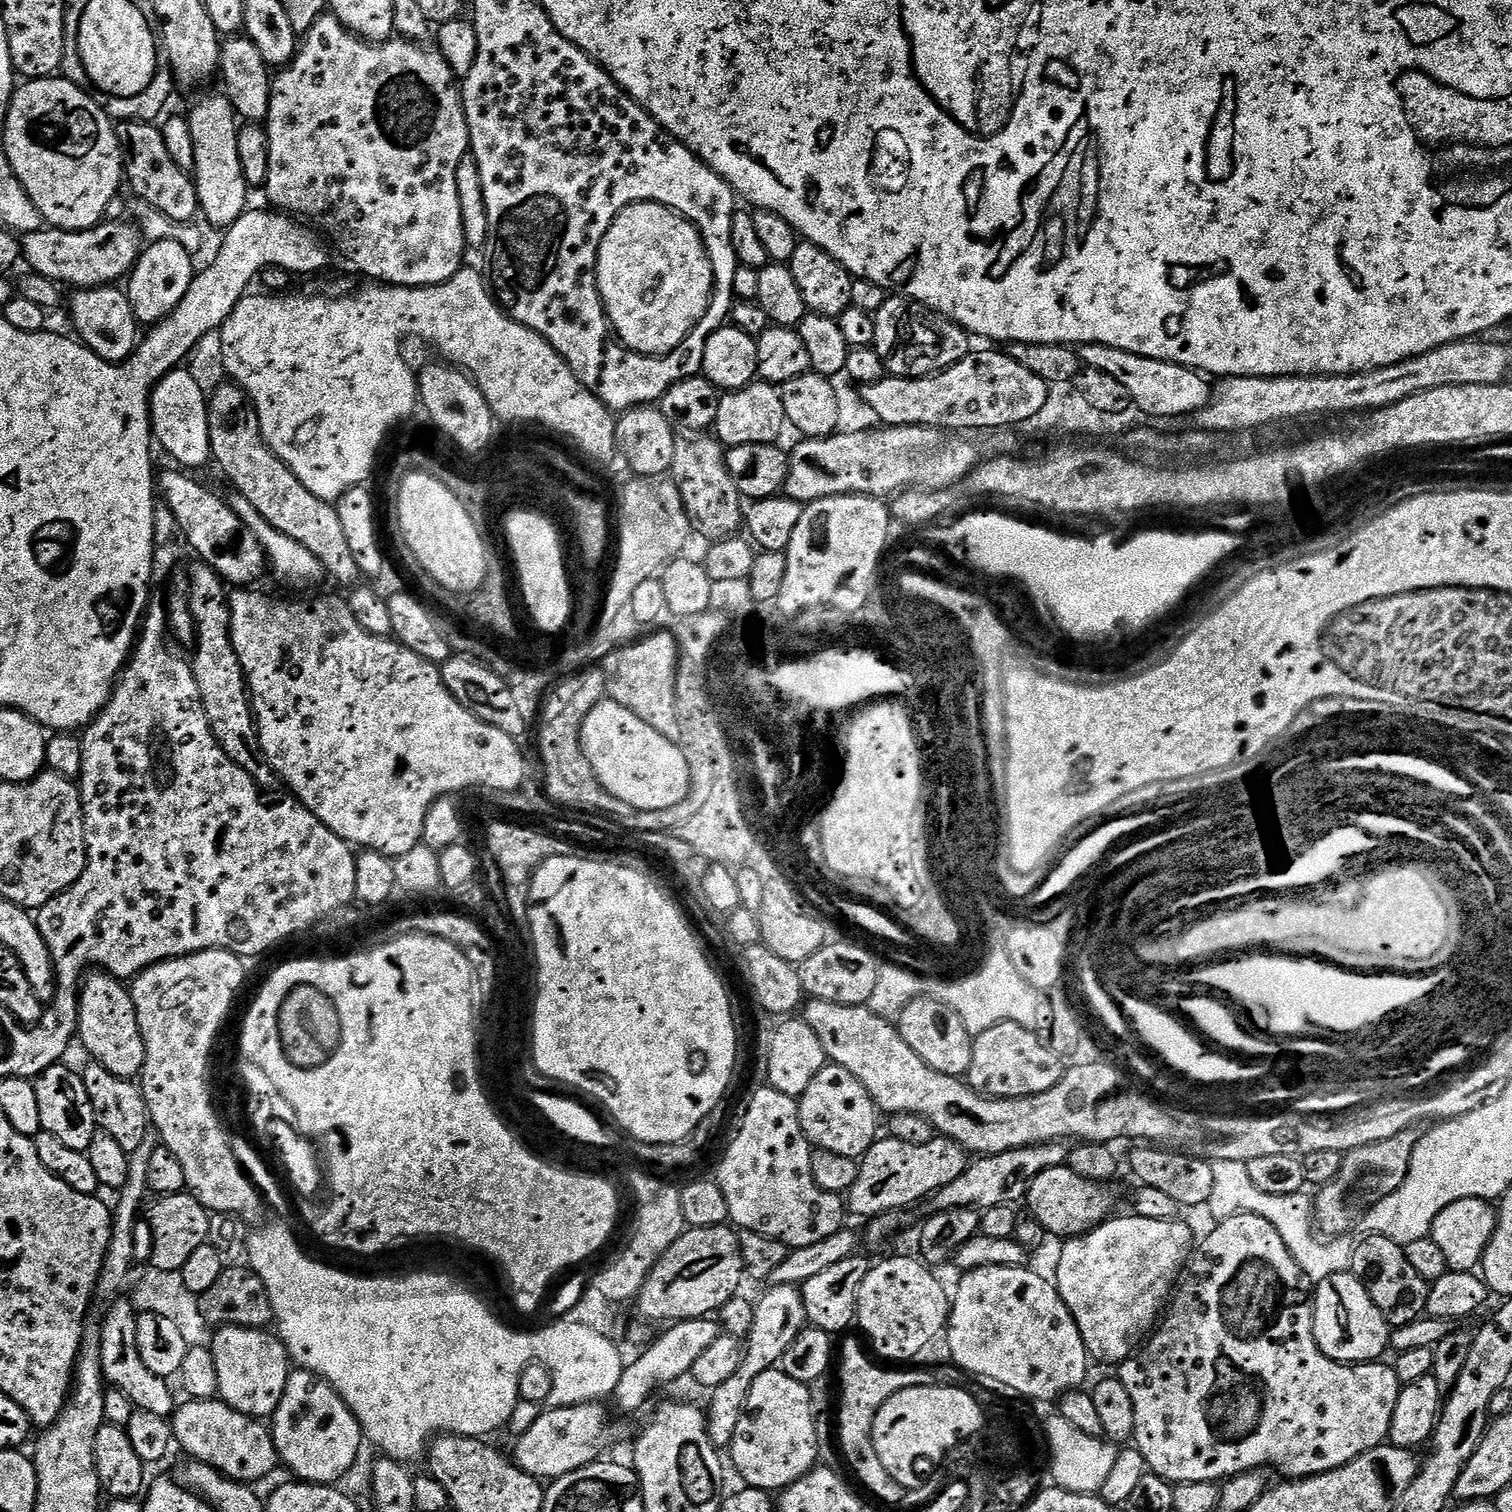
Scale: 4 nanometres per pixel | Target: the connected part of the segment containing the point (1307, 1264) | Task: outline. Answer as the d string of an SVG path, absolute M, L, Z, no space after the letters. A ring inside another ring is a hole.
M1212 1160L1214 1172L1214 1190L1211 1191L1206 1212L1213 1216L1213 1221L1219 1222L1237 1216L1238 1214L1254 1214L1258 1218L1266 1218L1274 1230L1278 1230L1278 1238L1286 1242L1290 1254L1298 1262L1309 1280L1319 1282L1330 1278L1339 1272L1349 1271L1352 1267L1352 1249L1354 1240L1351 1235L1338 1236L1325 1242L1314 1233L1314 1200L1304 1192L1295 1192L1289 1196L1266 1194L1266 1190L1258 1190L1254 1182L1250 1182L1250 1170L1242 1162L1229 1160ZM1328 1243L1328 1244L1323 1244Z

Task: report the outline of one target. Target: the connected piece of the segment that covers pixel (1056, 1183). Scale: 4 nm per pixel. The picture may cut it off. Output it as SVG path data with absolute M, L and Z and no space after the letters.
M1067 1166L1051 1168L1034 1178L1026 1197L1027 1211L1043 1226L1045 1233L1053 1232L1059 1238L1082 1236L1109 1219L1112 1196L1104 1188L1107 1187L1103 1183L1082 1178Z

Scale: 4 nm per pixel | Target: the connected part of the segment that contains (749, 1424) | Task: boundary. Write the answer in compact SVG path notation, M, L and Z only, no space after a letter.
M776 1366L755 1378L730 1445L732 1464L747 1487L760 1488L763 1492L772 1494L777 1490L789 1488L791 1484L798 1482L807 1472L817 1467L819 1460L816 1459L820 1456L820 1436L816 1433L816 1416L812 1413L811 1390L813 1389L807 1383L795 1381Z

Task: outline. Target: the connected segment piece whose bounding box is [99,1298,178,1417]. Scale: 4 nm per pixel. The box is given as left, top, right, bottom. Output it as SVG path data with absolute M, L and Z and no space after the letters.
M122 1299L115 1301L117 1304L109 1310L104 1326L99 1329L103 1378L133 1404L133 1409L150 1410L150 1414L171 1417L178 1407L178 1400L172 1397L172 1392L168 1389L169 1381L165 1377L156 1376L150 1370L146 1370L146 1362L142 1362L136 1345L137 1309L129 1301L128 1305Z

